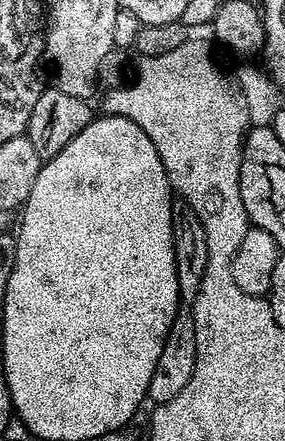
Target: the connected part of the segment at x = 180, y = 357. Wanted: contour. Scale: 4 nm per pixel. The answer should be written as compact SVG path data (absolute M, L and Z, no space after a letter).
M177 200L171 205L171 217L174 226L174 258L177 262L177 280L180 304L174 315L173 325L166 335L165 346L162 347L161 357L157 360L157 367L150 378L147 391L150 403L164 404L181 394L182 387L189 382L193 374L197 356L196 322L193 320L192 302L196 300L197 290L200 289L204 277L205 265L208 262L208 243L205 241L205 230L200 219L186 203Z

